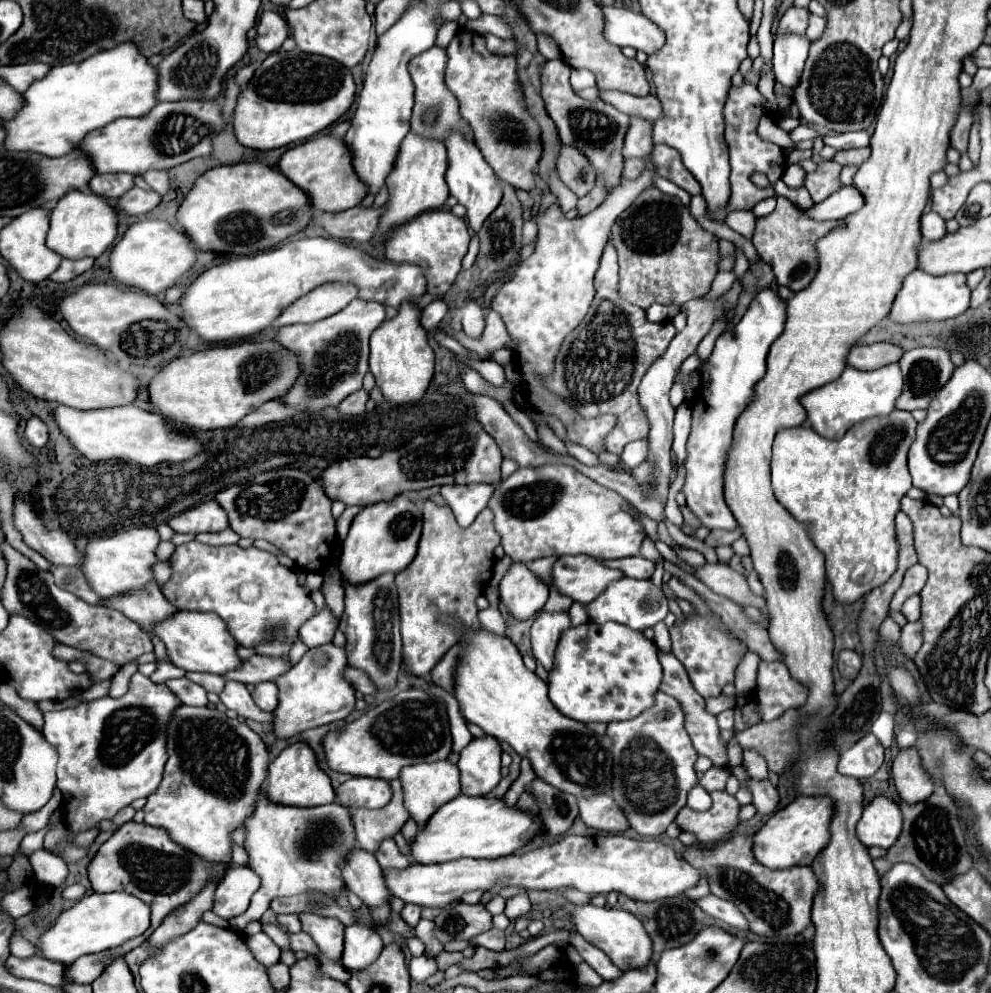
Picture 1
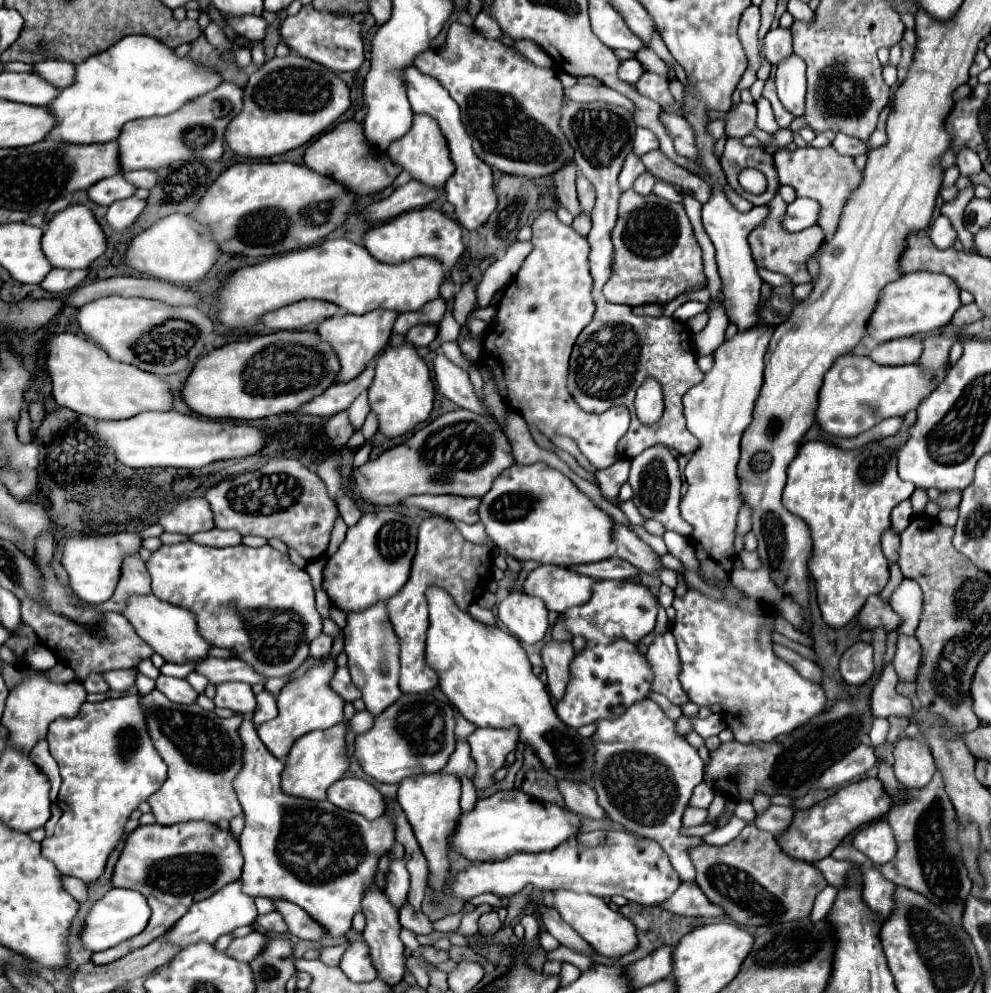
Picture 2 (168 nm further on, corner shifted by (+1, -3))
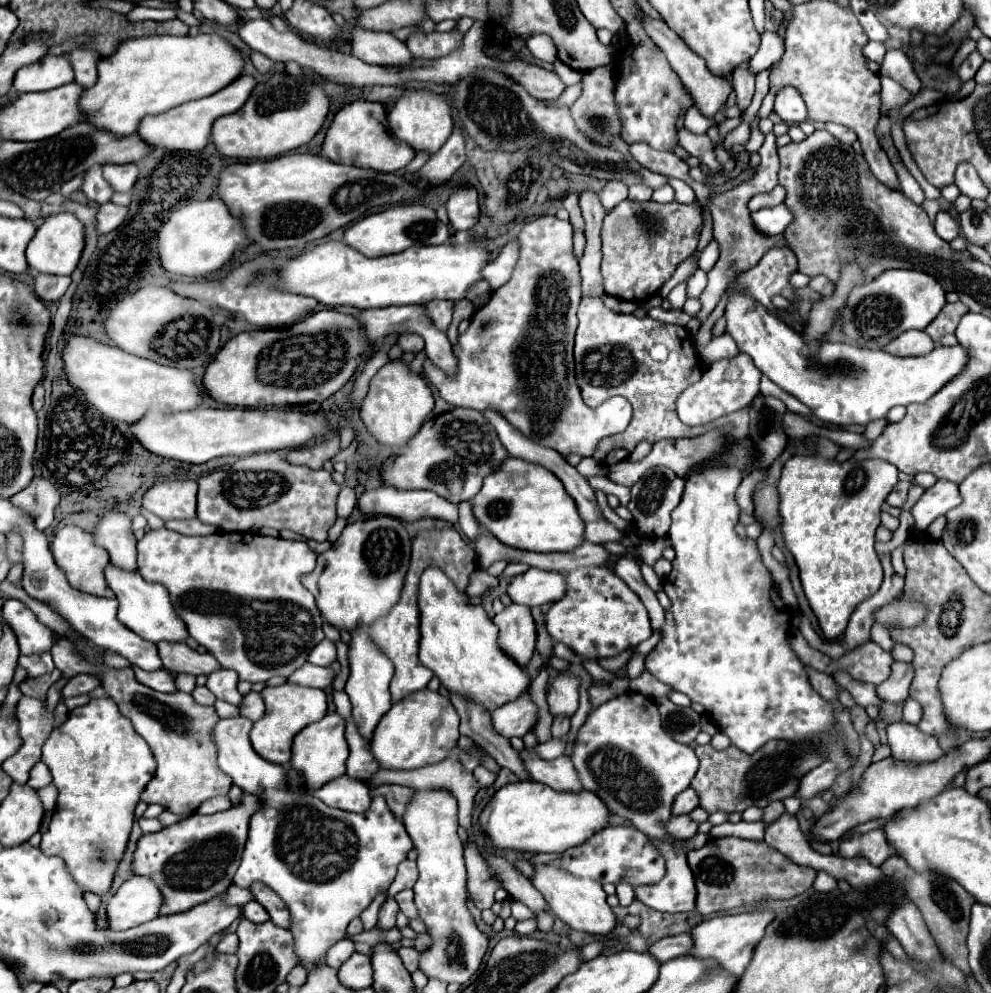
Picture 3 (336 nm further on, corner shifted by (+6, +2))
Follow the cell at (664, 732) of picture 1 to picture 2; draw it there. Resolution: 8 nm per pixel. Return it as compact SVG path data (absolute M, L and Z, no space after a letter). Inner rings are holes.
M649 698L629 706L629 710L617 718L597 720L595 726L597 732L591 736L593 746L597 748L593 788L607 818L637 836L659 842L671 858L679 878L683 882L695 882L689 848L705 842L681 834L681 816L693 788L703 782L705 764L701 756L685 738L677 736L675 722Z

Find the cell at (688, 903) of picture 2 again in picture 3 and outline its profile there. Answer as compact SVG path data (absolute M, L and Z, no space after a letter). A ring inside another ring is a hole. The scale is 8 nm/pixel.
M656 843L666 859L666 875L652 887L636 887L636 899L664 913L694 911L694 877L686 863L686 851L672 851L668 843Z

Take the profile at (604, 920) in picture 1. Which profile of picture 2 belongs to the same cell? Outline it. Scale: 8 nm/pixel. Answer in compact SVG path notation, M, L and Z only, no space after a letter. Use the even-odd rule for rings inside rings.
M555 890L553 892L555 908L561 914L561 918L587 942L591 944L599 954L609 956L609 958L619 958L637 946L637 934L633 924L621 916L619 912L611 910L603 898L597 898L593 894L577 894L571 890Z

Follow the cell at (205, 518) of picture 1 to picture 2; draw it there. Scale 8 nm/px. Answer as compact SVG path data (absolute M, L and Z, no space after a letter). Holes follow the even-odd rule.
M205 498L183 500L181 504L177 504L177 508L173 508L173 512L161 516L159 524L165 528L165 532L179 532L187 536L211 530L215 526L213 512Z

